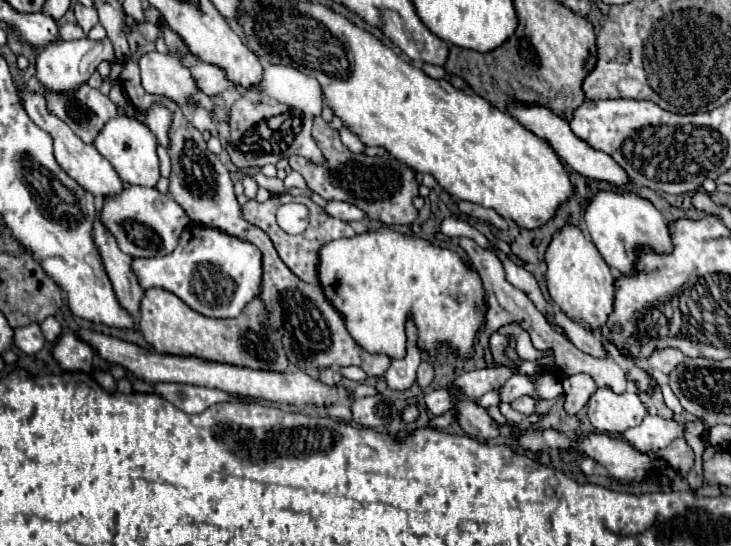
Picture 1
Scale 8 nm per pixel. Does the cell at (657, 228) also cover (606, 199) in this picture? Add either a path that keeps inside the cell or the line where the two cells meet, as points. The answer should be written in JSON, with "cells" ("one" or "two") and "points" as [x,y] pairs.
{"cells":"one","points":[[653,228]]}

